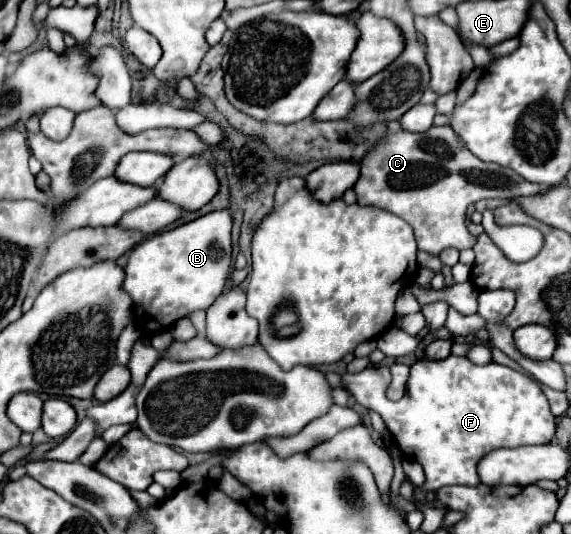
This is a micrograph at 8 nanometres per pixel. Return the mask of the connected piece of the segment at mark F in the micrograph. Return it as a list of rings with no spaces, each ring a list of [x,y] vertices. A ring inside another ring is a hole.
[[[449,355],[441,361],[419,359],[411,365],[405,395],[401,401],[389,401],[385,397],[385,389],[389,387],[389,383],[391,371],[385,365],[369,365],[361,373],[343,375],[343,387],[353,395],[353,399],[371,411],[377,411],[383,417],[401,453],[423,465],[427,481],[417,487],[419,491],[437,491],[445,485],[477,485],[477,465],[487,453],[503,447],[549,443],[555,435],[555,415],[551,413],[549,401],[539,383],[529,375],[513,371],[495,361],[487,365],[475,365],[465,357],[455,355]]]

